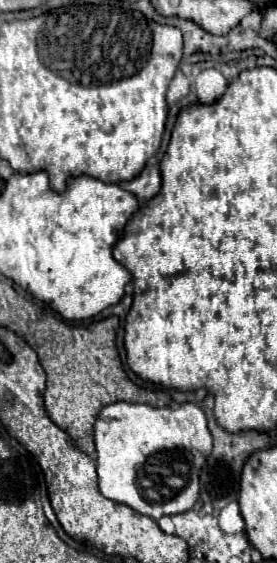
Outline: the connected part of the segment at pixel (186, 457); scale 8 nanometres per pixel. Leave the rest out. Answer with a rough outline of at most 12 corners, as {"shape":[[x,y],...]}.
{"shape":[[105,405],[99,491],[151,519],[189,511],[205,413]]}

